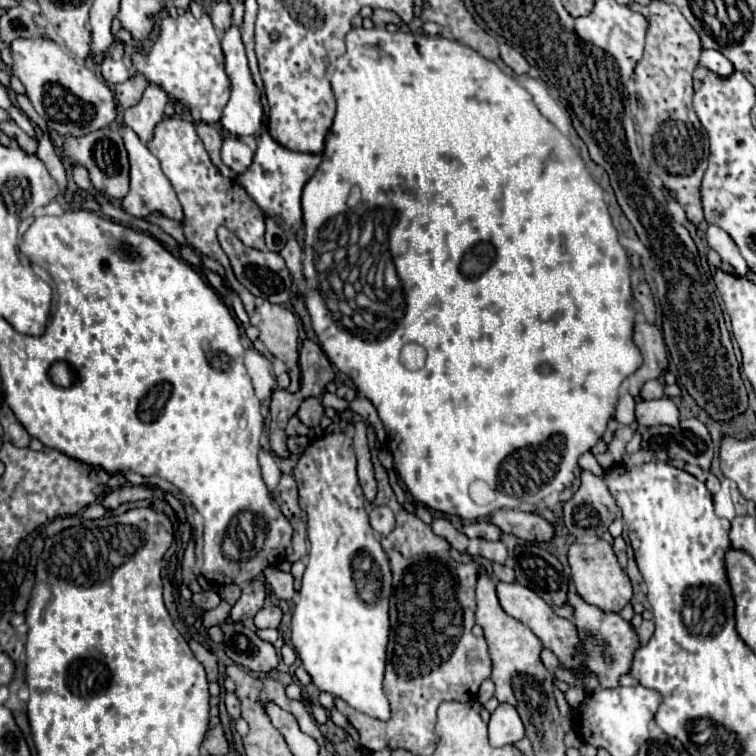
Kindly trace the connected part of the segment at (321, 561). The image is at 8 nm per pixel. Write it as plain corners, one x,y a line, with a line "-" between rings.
343,432
325,434
313,440
301,454
293,476
299,488
299,504
307,512
307,536
309,536
309,558
303,574
299,602
293,610
291,620
291,642
303,668
309,672
313,684
335,698
345,700
355,710
389,720
389,700
383,694
383,672
385,672
385,648
389,640
389,596
391,596
391,570
387,554
379,540
373,536
369,516
365,510
365,496
357,482
357,460
353,440

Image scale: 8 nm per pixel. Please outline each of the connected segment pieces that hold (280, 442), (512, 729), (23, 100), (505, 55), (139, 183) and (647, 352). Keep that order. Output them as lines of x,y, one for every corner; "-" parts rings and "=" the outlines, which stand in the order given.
273,390
271,394
271,448
279,456
287,456
287,434
285,434
285,424
287,420
299,410
299,404
303,402
303,396
299,392
289,392
289,390
=
499,704
489,718
489,742
493,746
515,744
525,736
523,722
511,704
=
17,94
16,95
17,103
20,105
20,109
24,112
27,113
27,116
38,126
40,127
44,134
43,136
49,136
48,130
47,130
47,124
41,116
37,114
35,111
33,105
31,104
30,100
22,94
=
507,44
501,46
501,58
503,58
503,62
505,62
515,74
525,74
525,72
529,72
527,60
525,60
517,50
513,50
513,48
507,46
=
123,126
123,130
125,130
123,140
125,140
125,148
129,152
129,162
131,162
131,190
123,198
123,210
135,218
147,218
153,212
159,212
161,216
181,224
183,222
183,208
175,196
175,190
171,188
171,182
167,180
167,176
163,176
159,160
155,160
155,156
139,140
139,136
135,136
135,132
131,132
131,128
=
647,322
635,324
633,342
643,356
643,366
627,378
629,394
637,396
643,382
659,378
667,368
667,348
665,348
663,332
655,324
647,324

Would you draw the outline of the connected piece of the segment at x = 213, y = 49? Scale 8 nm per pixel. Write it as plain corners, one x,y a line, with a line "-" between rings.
185,12
177,20
165,18
161,22
161,34
151,52
133,52
129,70
131,76
135,72
143,72
145,78
163,88
169,98
179,100
197,122
219,122
221,110
229,100
229,80
223,68
223,52
207,14
203,14
199,20
191,12

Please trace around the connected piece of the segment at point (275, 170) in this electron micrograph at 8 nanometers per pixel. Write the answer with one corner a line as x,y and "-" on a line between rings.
263,134
257,144
255,160
245,174
239,174
239,184
247,190
247,194
257,202
257,206
271,218
281,218
285,228
297,232
301,222
301,190
305,182
313,176
321,162
319,154
303,154
291,152
281,144
275,144
269,134

